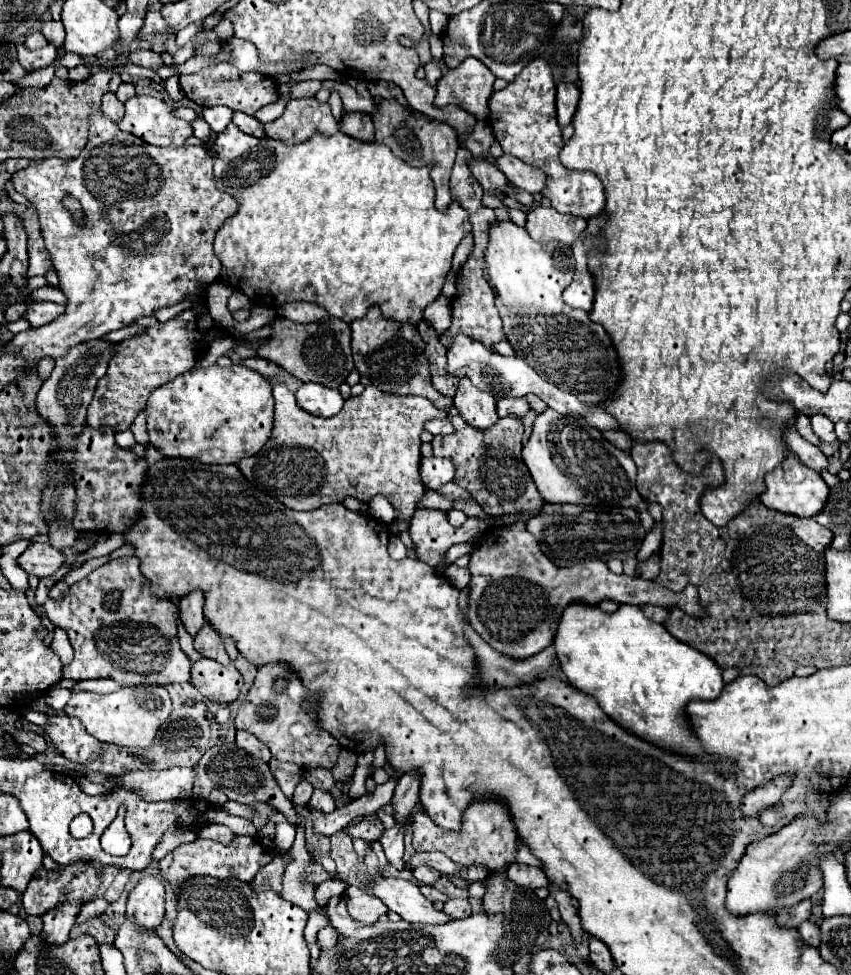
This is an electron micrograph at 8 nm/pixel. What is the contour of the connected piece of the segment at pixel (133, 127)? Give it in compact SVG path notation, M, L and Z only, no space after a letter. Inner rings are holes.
M153 96L129 98L119 128L157 146L181 146L193 134L191 124L175 116L175 108Z

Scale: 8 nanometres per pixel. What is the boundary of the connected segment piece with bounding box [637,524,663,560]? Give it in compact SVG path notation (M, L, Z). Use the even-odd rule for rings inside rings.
M657 524L651 532L647 532L647 536L645 536L645 540L643 540L643 546L641 546L641 550L637 552L637 560L645 560L645 558L649 558L655 550L659 550L661 540L663 540L663 524Z

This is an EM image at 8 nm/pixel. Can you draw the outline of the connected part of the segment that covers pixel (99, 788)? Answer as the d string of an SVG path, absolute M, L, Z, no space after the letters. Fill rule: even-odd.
M81 777L78 780L78 784L79 784L81 790L83 790L83 792L85 792L86 794L89 794L91 796L100 795L100 794L104 793L104 791L107 788L106 783L95 784L95 783L88 781L86 779L86 777Z

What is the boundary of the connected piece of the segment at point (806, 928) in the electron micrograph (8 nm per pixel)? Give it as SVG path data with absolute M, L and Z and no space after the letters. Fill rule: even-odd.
M805 922L805 924L801 924L797 930L799 930L801 938L803 938L809 946L817 946L817 944L819 944L819 926L817 926L817 924Z

